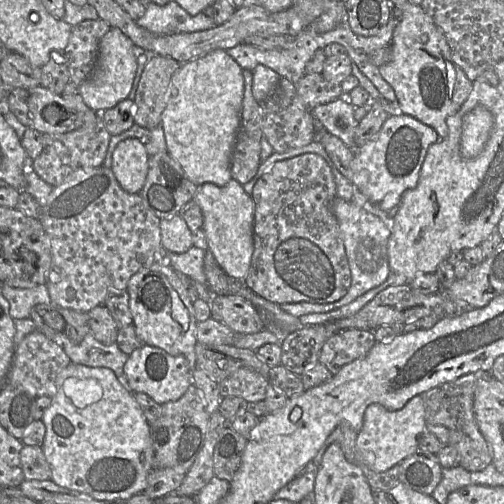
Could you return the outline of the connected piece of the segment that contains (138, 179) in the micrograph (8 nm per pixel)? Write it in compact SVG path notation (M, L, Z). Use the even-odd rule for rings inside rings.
M139 139L121 141L112 155L111 170L123 190L139 194L148 174L149 155Z

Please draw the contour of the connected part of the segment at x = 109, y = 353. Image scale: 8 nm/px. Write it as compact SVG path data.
M88 333L80 344L73 344L70 341L70 344L62 346L62 349L70 358L71 364L108 368L115 373L121 385L129 389L124 373L124 365L129 356L116 344L104 345L97 341L92 333Z

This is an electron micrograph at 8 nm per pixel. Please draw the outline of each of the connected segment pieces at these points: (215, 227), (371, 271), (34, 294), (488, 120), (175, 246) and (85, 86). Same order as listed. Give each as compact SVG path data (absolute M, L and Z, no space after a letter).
M232 179L223 187L212 183L198 186L192 200L200 207L204 217L202 230L207 238L208 251L212 253L226 275L244 280L249 271L254 251L255 205L251 195L245 192L243 185Z
M335 197L331 202L331 211L337 219L344 242L351 271L351 285L347 293L335 302L322 304L301 302L280 305L285 312L298 318L311 313L329 312L345 306L372 288L381 285L391 273L388 260L388 241L391 235L390 225L368 212L356 202L345 201L338 197Z
M46 284L30 289L4 287L1 290L9 302L9 313L13 320L30 318L32 308L38 304L51 304Z
M476 106L463 117L460 155L464 159L478 156L487 143L493 127L493 116L484 106Z
M179 215L161 220L161 246L164 250L182 254L193 247L193 232Z
M110 28L99 44L98 58L90 77L79 87L84 103L101 114L128 98L137 72L137 56L146 51L137 47L120 29Z

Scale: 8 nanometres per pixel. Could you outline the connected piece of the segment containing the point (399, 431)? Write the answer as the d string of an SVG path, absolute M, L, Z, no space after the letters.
M423 395L414 396L402 409L396 411L387 410L377 403L370 404L365 409L363 426L356 437L358 456L374 471L387 471L416 451L426 426Z

